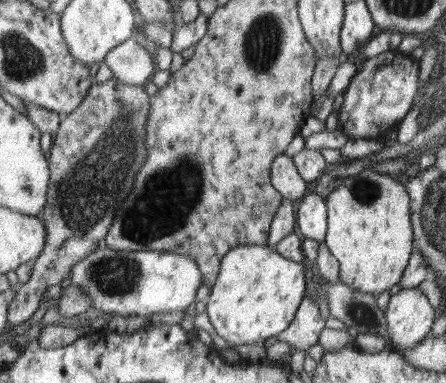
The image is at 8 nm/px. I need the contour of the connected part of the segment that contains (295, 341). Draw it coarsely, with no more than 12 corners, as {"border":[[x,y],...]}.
{"border":[[309,295],[277,339],[307,351],[325,328],[319,302]]}

